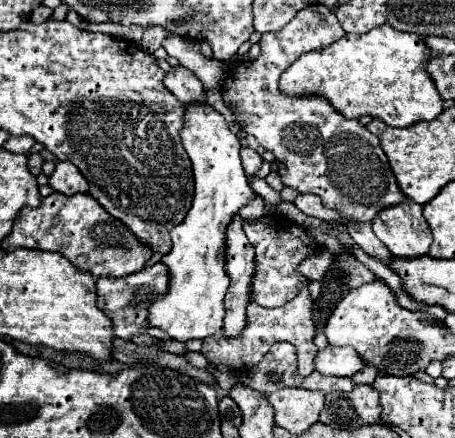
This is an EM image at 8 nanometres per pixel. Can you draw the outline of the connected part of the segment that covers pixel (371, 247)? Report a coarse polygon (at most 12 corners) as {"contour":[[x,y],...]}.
{"contour":[[369,223],[351,225],[349,235],[367,255],[391,267],[391,251]]}

